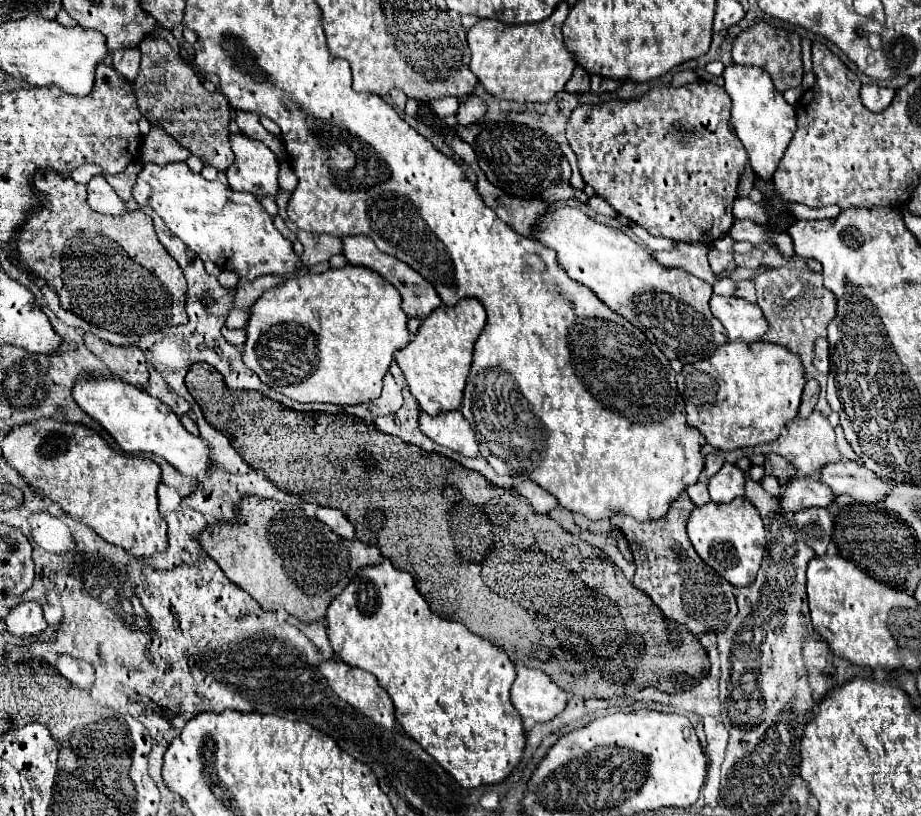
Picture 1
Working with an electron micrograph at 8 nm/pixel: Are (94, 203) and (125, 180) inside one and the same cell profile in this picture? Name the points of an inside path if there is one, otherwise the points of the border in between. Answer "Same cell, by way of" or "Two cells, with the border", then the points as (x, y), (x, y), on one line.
Two cells, with the border (104, 175), (105, 179), (109, 182), (109, 185), (113, 187), (113, 189), (117, 192), (117, 195), (119, 195), (119, 197), (126, 203)

